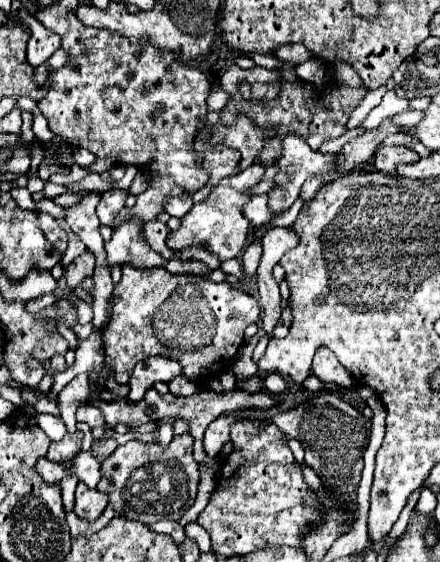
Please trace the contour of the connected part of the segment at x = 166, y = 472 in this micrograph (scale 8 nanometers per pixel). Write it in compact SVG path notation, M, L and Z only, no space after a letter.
M191 435L173 437L167 447L147 445L135 439L117 447L117 451L107 461L103 461L103 477L97 485L99 491L109 495L109 505L99 519L87 523L89 529L85 535L97 533L113 517L127 517L145 525L163 519L179 521L183 513L193 505L199 483L199 465L191 455L191 447Z

